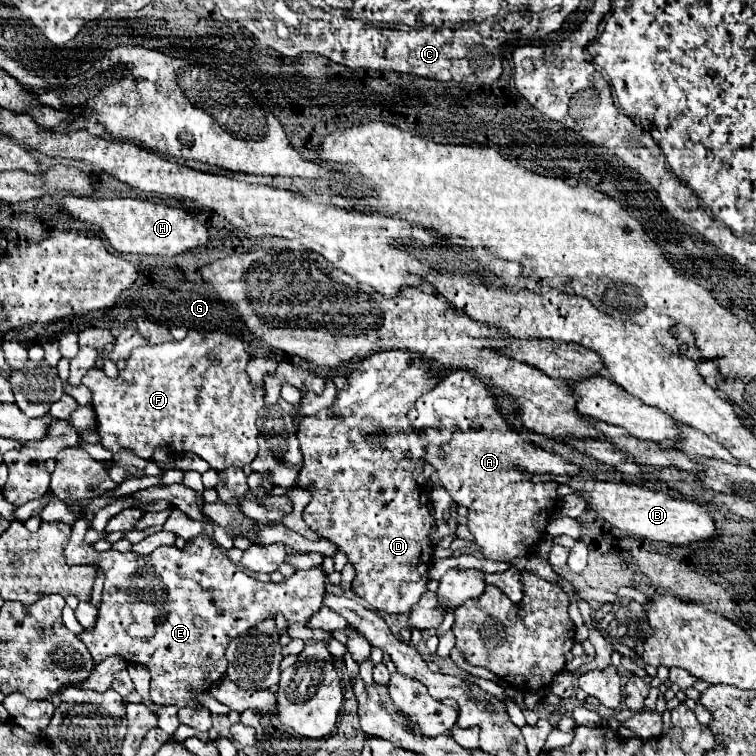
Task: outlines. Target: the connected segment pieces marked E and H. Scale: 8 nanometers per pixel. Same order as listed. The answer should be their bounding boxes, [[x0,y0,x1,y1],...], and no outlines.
[[65,523,327,707],[63,197,207,255]]

